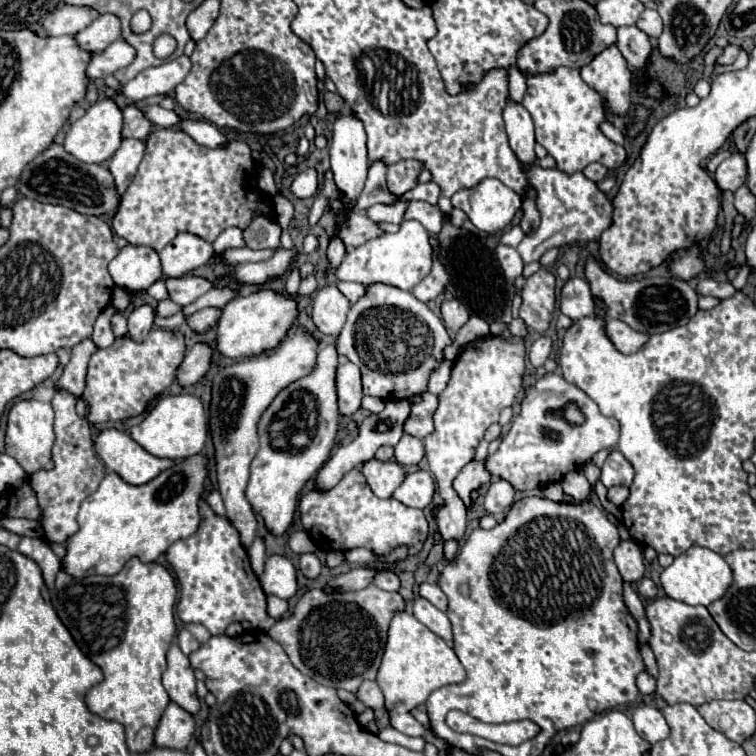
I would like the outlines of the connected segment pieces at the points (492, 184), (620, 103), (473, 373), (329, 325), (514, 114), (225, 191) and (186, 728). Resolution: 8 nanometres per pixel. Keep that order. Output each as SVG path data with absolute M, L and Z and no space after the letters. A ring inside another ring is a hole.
M484 179L472 189L454 193L452 205L460 207L480 231L496 233L512 221L522 207L522 199L502 181Z
M616 45L604 49L592 63L580 69L582 79L598 91L614 115L626 117L632 97L632 73Z
M498 335L482 337L470 345L464 345L458 353L446 389L438 395L438 409L434 413L434 431L424 437L426 459L430 471L438 483L442 507L436 513L438 529L442 537L462 539L466 529L466 503L458 497L452 481L466 463L474 459L474 451L482 441L486 429L498 423L500 411L516 403L516 393L522 389L522 375L526 371L526 347L524 341L512 343Z
M332 283L332 285L328 285L316 293L312 319L324 335L338 337L338 333L346 321L348 309L350 309L350 301Z
M508 99L504 107L504 125L510 139L510 147L520 157L520 161L524 161L526 165L536 161L534 123L528 109L522 103L514 103L512 99Z
M174 129L152 131L146 139L146 153L138 167L138 173L124 191L122 203L112 219L116 235L124 237L130 245L152 247L154 251L160 253L182 231L188 231L212 243L228 227L246 229L256 213L274 217L272 199L258 189L256 163L250 153L252 153L250 147L242 141L230 141L222 149L208 149L198 145L184 131L174 131Z
M170 701L154 735L156 745L168 749L186 749L192 735L194 735L194 717L186 709Z

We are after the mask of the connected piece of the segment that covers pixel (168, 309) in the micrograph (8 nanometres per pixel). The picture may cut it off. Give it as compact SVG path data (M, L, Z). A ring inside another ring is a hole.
M166 299L166 301L160 301L160 303L158 303L158 307L156 307L156 315L160 315L160 317L172 317L172 315L178 313L180 309L182 309L180 305L176 305L174 301Z

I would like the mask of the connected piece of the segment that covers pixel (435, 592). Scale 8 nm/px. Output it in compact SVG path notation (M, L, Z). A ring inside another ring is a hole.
M420 583L418 585L418 595L428 599L434 607L438 607L440 611L446 611L446 597L442 593L442 589L438 585L430 585L430 583Z

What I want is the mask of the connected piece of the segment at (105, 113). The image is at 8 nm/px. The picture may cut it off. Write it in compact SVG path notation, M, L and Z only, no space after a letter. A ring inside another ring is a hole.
M100 99L88 107L84 117L80 117L78 121L74 121L70 125L62 147L70 155L74 155L78 161L102 163L102 161L110 159L116 153L116 149L120 147L120 141L122 141L120 131L122 131L122 111L118 109L118 105L112 99Z

